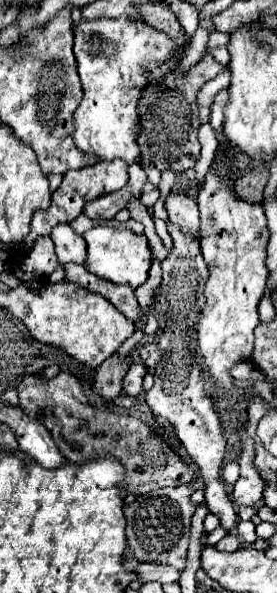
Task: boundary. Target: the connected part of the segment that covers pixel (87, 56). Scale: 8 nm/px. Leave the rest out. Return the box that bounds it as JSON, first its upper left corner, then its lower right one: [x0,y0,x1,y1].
[74,19,184,165]

